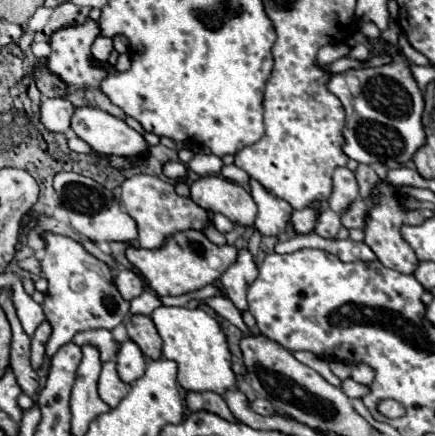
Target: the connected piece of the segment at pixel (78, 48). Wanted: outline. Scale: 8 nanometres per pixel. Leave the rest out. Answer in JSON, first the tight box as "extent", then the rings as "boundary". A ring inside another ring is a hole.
{"extent":[47,20,107,88],"boundary":[[[87,20],[81,26],[67,26],[57,30],[51,36],[51,56],[47,60],[47,68],[57,74],[63,82],[67,82],[71,88],[93,88],[99,86],[101,80],[107,76],[105,68],[93,66],[93,56],[91,56],[91,44],[99,36],[99,26],[93,20]]]}

